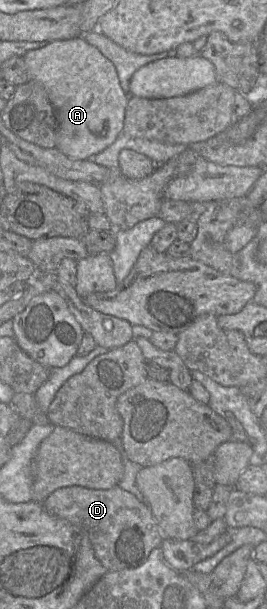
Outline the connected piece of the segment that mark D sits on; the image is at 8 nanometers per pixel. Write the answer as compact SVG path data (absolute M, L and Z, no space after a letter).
M118 485L111 489L82 486L61 487L43 502L45 510L82 529L89 537L96 558L107 571L118 571L142 565L150 552L166 538L145 502Z

